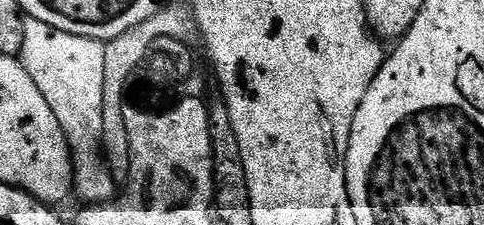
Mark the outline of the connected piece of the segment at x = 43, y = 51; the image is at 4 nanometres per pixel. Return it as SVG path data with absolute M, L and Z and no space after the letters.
M28 18L24 22L22 50L18 58L24 63L26 74L30 74L38 90L42 90L42 98L46 98L50 110L54 110L54 118L58 118L62 134L66 134L72 155L72 186L75 195L80 195L85 205L107 204L117 199L118 181L108 171L104 155L104 44L82 38L78 34L66 34L54 26L46 26L46 22Z

